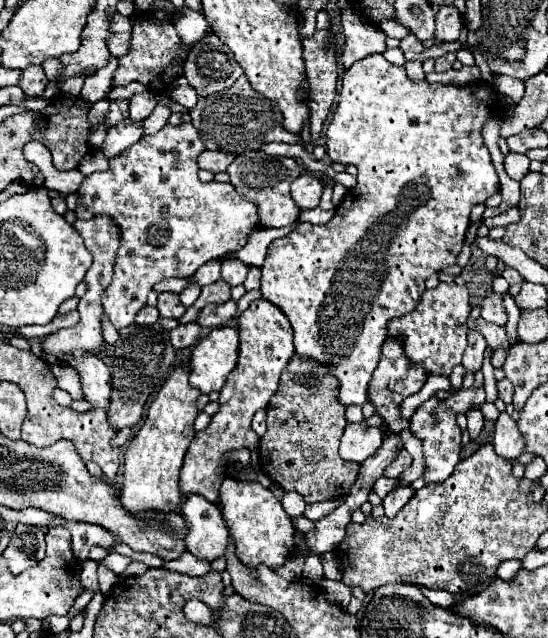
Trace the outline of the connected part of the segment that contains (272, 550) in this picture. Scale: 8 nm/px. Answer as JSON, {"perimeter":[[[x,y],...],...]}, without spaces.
{"perimeter":[[[230,476],[220,486],[220,508],[226,524],[230,526],[230,534],[234,536],[236,556],[242,564],[252,568],[264,564],[274,570],[286,562],[294,546],[294,528],[280,500],[268,488],[256,480],[240,480]]]}

